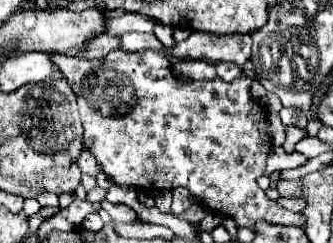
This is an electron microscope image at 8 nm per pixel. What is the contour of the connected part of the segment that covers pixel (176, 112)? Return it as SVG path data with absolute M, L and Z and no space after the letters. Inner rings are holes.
M114 49L110 51L106 57L102 59L78 59L78 57L68 57L60 51L48 51L50 61L64 73L68 85L72 87L72 91L78 97L78 109L80 109L80 119L84 125L84 145L90 147L92 155L96 157L98 165L104 169L104 173L116 183L116 185L128 185L128 187L138 187L138 189L150 189L150 191L174 191L176 187L184 187L188 189L194 197L198 197L208 209L222 213L222 215L230 215L232 219L236 219L236 225L244 225L244 227L254 227L254 223L258 219L266 221L266 223L274 223L274 225L300 225L302 227L302 215L286 211L282 207L278 207L272 199L266 197L266 193L256 185L256 179L260 175L264 175L264 167L266 167L266 157L270 153L270 139L266 135L264 123L266 123L266 107L260 105L258 101L254 101L252 97L252 83L254 77L242 73L238 79L226 83L222 79L210 79L210 81L182 81L178 79L172 71L170 71L170 61L166 55L158 53L158 51L136 51L136 53L126 53L122 49Z

